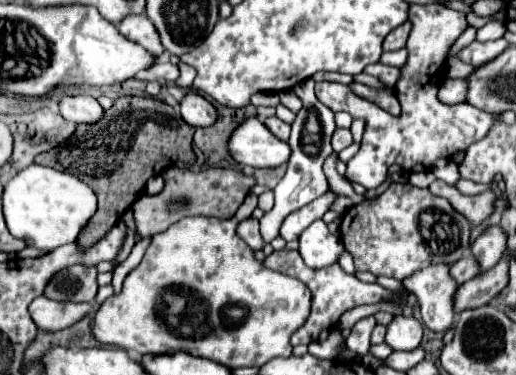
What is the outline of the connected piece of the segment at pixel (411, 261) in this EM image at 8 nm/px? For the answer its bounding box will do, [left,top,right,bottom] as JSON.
[340,182,470,280]

